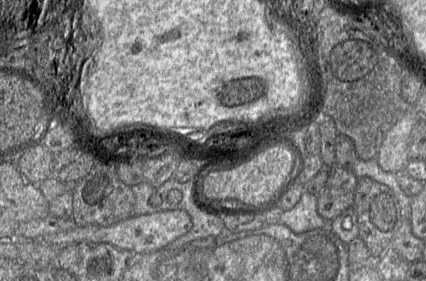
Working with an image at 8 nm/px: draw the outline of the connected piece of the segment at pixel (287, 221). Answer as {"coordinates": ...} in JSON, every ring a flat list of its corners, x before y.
{"coordinates":[[304,191,294,207,281,212,279,222,298,234,317,228,325,228,330,221,326,221,318,213,316,195]]}

